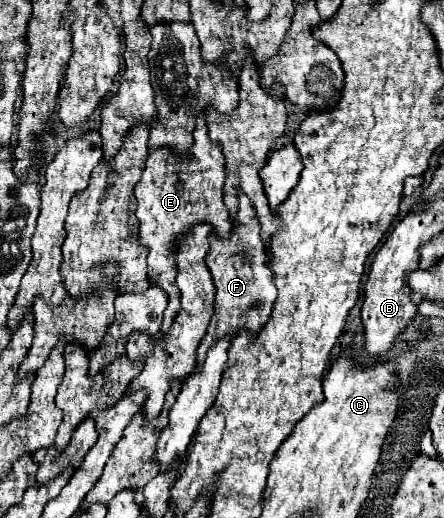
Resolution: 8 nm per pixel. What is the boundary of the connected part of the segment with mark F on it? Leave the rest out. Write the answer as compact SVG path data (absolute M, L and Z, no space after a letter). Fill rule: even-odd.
M240 192L240 202L238 202L238 214L236 214L236 222L232 228L232 236L222 242L220 238L214 238L214 232L210 234L210 250L204 258L210 274L212 274L212 282L216 288L216 296L214 296L214 314L208 326L208 334L202 338L200 346L198 346L198 364L204 362L208 348L220 340L226 334L236 336L242 328L248 328L250 332L258 332L264 322L268 320L270 312L272 312L272 304L276 300L276 286L272 282L272 270L266 264L266 246L260 238L260 222L250 206L250 200L246 198L246 194ZM254 300L260 300L260 306L252 306Z

